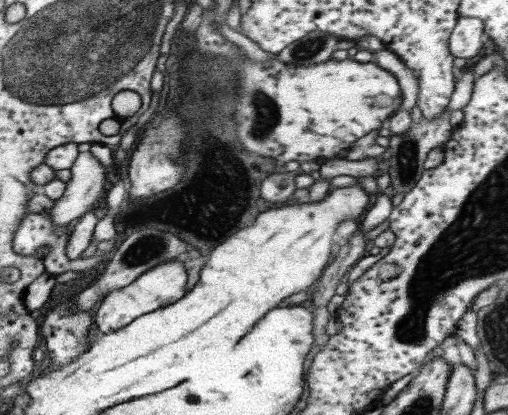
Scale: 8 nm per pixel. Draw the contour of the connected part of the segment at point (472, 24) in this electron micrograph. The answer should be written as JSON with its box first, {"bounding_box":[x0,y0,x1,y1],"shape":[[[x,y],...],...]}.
{"bounding_box":[451,17,488,60],"shape":[[[460,17],[451,35],[451,50],[456,57],[467,60],[476,55],[481,57],[488,51],[484,20],[477,17]]]}

